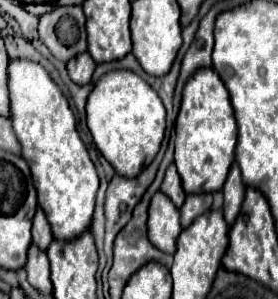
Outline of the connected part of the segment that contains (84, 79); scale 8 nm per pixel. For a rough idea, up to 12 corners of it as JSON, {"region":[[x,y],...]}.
{"region":[[89,53],[67,61],[71,81],[91,83],[95,61]]}

